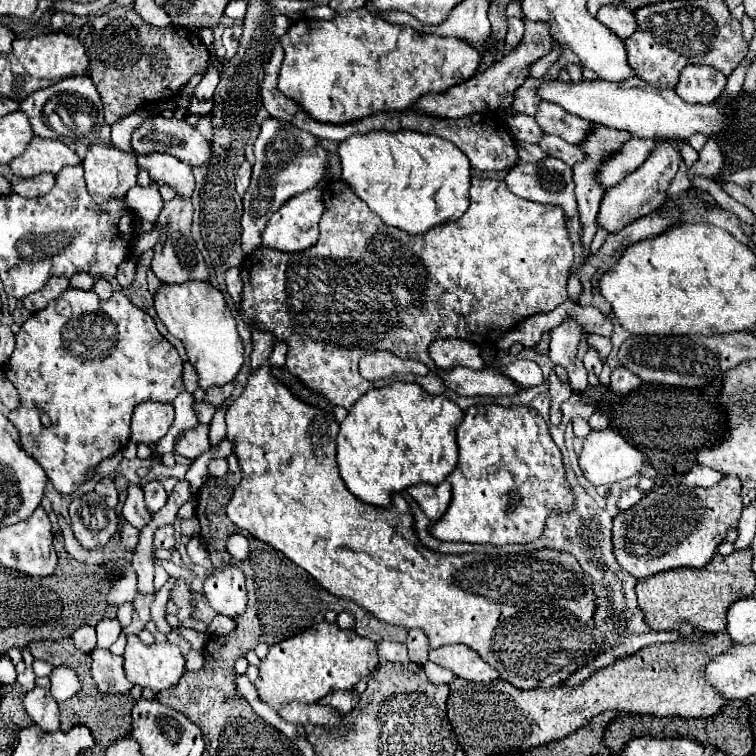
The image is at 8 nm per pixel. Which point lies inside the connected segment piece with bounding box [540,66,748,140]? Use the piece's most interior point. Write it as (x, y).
(645, 110)

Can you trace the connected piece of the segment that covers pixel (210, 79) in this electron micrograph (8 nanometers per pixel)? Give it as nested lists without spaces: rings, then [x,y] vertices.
[[[212,64],[206,72],[206,76],[198,82],[198,86],[194,88],[194,96],[198,100],[210,100],[214,96],[214,90],[220,82],[220,66],[218,64]]]

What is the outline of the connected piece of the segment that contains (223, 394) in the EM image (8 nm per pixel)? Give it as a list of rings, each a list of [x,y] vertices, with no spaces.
[[[226,384],[224,388],[210,388],[210,390],[206,392],[204,402],[212,404],[214,408],[218,408],[218,406],[222,406],[222,404],[224,404],[224,400],[232,394],[232,390],[234,390],[234,384]]]

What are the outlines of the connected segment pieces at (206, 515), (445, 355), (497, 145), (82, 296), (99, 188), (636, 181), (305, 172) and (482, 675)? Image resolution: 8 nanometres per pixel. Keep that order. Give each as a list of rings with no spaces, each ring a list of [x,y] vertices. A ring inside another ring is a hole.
[[[228,472],[222,478],[210,476],[198,492],[196,518],[200,522],[200,536],[206,542],[214,566],[230,564],[230,554],[220,542],[228,540],[232,532],[236,532],[236,526],[226,516],[226,504],[232,498],[232,492],[240,484],[240,480],[240,472]]]
[[[450,338],[450,340],[434,340],[430,344],[430,358],[442,370],[454,366],[468,366],[474,370],[484,368],[484,360],[480,356],[480,348],[468,340]]]
[[[406,110],[400,112],[402,114],[402,126],[408,130],[416,130],[416,132],[426,132],[426,134],[436,134],[452,144],[456,144],[470,160],[470,166],[476,170],[510,170],[516,160],[518,160],[518,152],[516,152],[516,142],[514,140],[506,140],[506,136],[498,134],[498,130],[486,128],[482,122],[476,124],[470,116],[460,118],[460,120],[428,120],[428,116],[420,116],[418,112]]]
[[[68,288],[66,292],[60,294],[60,298],[52,300],[44,310],[32,314],[20,328],[20,332],[16,334],[16,350],[14,354],[10,356],[10,360],[4,364],[4,374],[6,378],[16,386],[20,398],[22,398],[22,406],[14,412],[8,414],[8,420],[18,428],[20,432],[20,442],[22,442],[22,448],[44,468],[46,476],[50,478],[50,482],[54,484],[54,488],[60,492],[60,494],[74,494],[84,482],[88,482],[88,474],[92,472],[92,468],[96,468],[102,460],[110,458],[112,454],[120,452],[128,440],[130,440],[130,416],[132,416],[132,410],[136,404],[140,402],[148,402],[148,400],[154,400],[154,402],[172,402],[180,392],[184,392],[184,384],[182,384],[182,358],[178,356],[176,348],[156,330],[156,324],[152,320],[152,316],[148,316],[144,310],[140,310],[138,306],[134,306],[122,292],[114,292],[110,300],[102,302],[94,290],[74,290],[74,288]],[[46,412],[50,416],[50,426],[44,426],[40,422],[40,414]]]
[[[94,144],[82,160],[88,192],[94,202],[104,204],[116,196],[124,196],[138,184],[136,158],[114,146]]]
[[[676,142],[656,144],[654,152],[646,158],[646,162],[642,166],[638,166],[622,182],[618,182],[616,186],[612,186],[604,192],[600,212],[596,218],[598,228],[606,230],[608,234],[614,234],[614,232],[620,232],[624,226],[632,224],[634,220],[656,212],[666,202],[666,190],[668,190],[668,186],[670,186],[670,182],[678,170],[680,160],[682,160],[682,156],[676,150]]]
[[[266,118],[262,122],[262,130],[254,144],[256,162],[252,166],[252,182],[242,198],[244,214],[240,220],[242,226],[242,250],[250,254],[262,244],[262,232],[270,216],[292,196],[304,192],[306,188],[314,188],[320,180],[328,182],[328,152],[318,146],[316,138],[286,120]]]
[[[462,644],[430,650],[428,660],[452,670],[454,676],[470,682],[492,682],[498,678],[498,672],[478,652]]]

